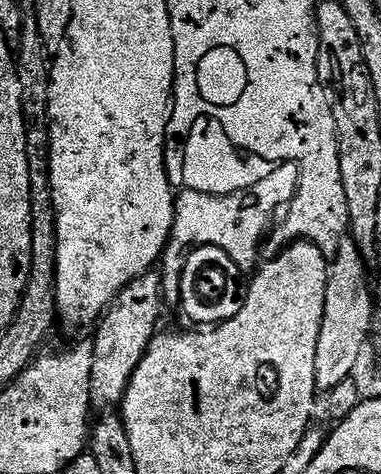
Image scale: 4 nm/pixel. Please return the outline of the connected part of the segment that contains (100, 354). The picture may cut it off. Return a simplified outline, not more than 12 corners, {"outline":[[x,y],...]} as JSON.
{"outline":[[158,271],[125,285],[91,344],[91,403],[122,405],[157,335]]}

